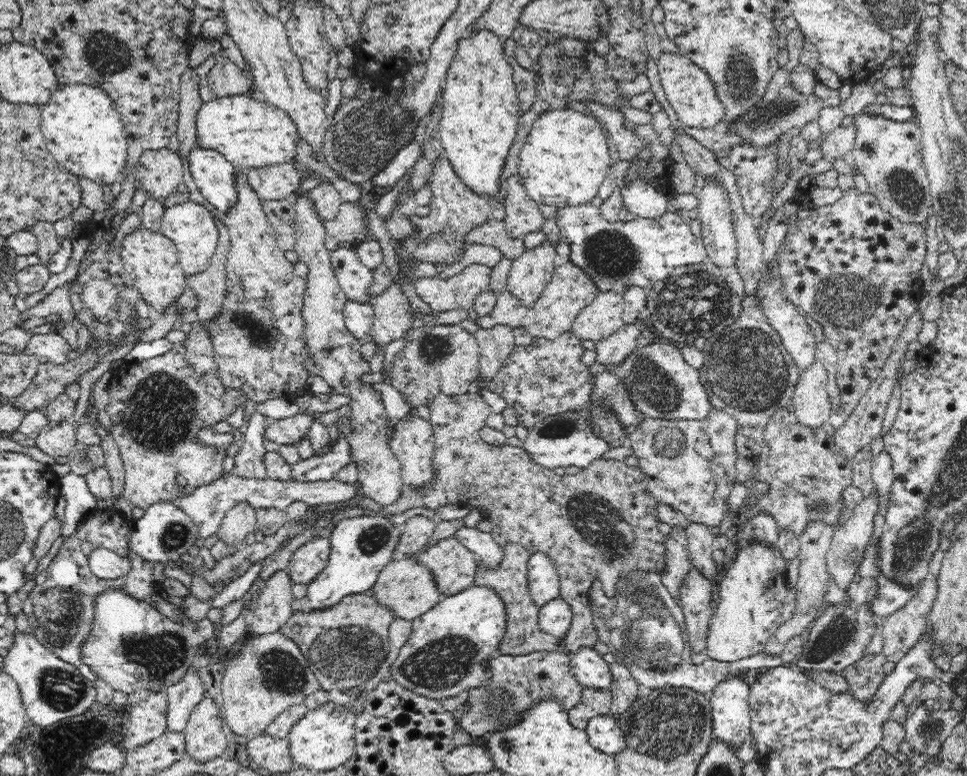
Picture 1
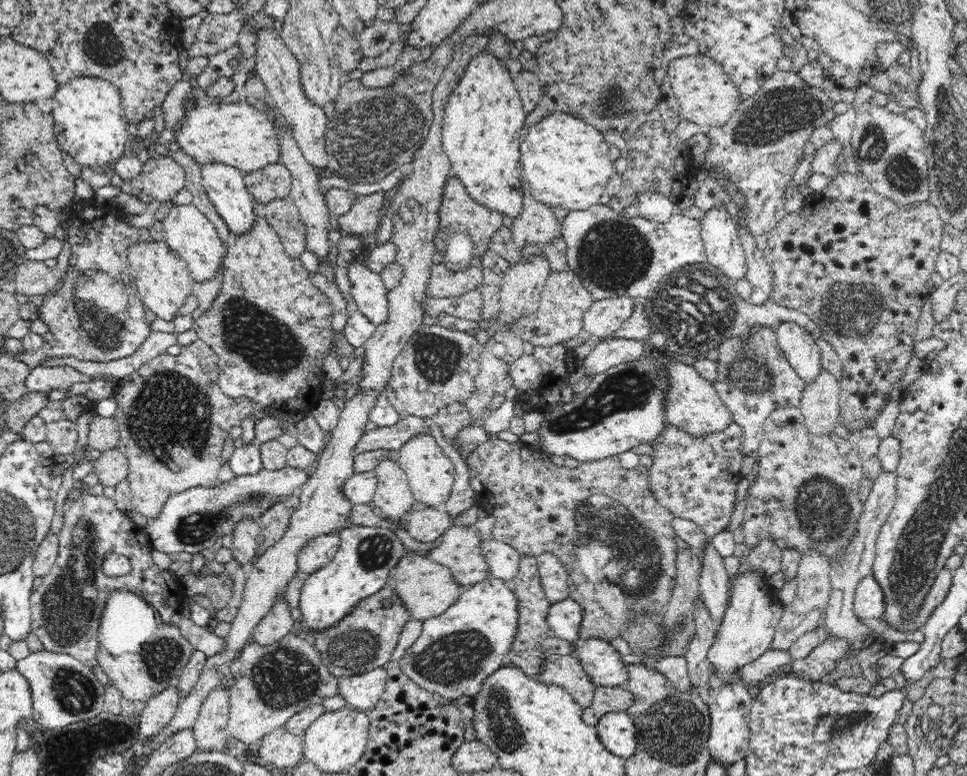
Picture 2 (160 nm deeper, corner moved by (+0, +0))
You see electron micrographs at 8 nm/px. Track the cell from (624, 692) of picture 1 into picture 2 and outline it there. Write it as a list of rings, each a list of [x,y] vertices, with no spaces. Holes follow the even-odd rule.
[[[629,664],[628,674],[630,680],[625,686],[634,695],[634,704],[625,712],[632,716],[646,713],[652,706],[677,693],[665,674],[653,666]]]

